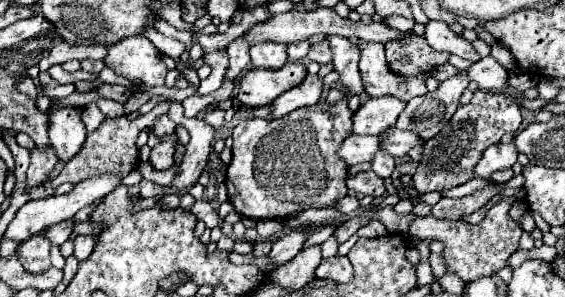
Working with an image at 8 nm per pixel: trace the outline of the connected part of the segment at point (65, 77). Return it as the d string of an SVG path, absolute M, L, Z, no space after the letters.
M53 65L48 70L48 73L53 79L62 84L65 83L75 84L78 81L94 82L97 78L96 74L90 74L83 70L79 70L73 73L66 72L61 65Z

